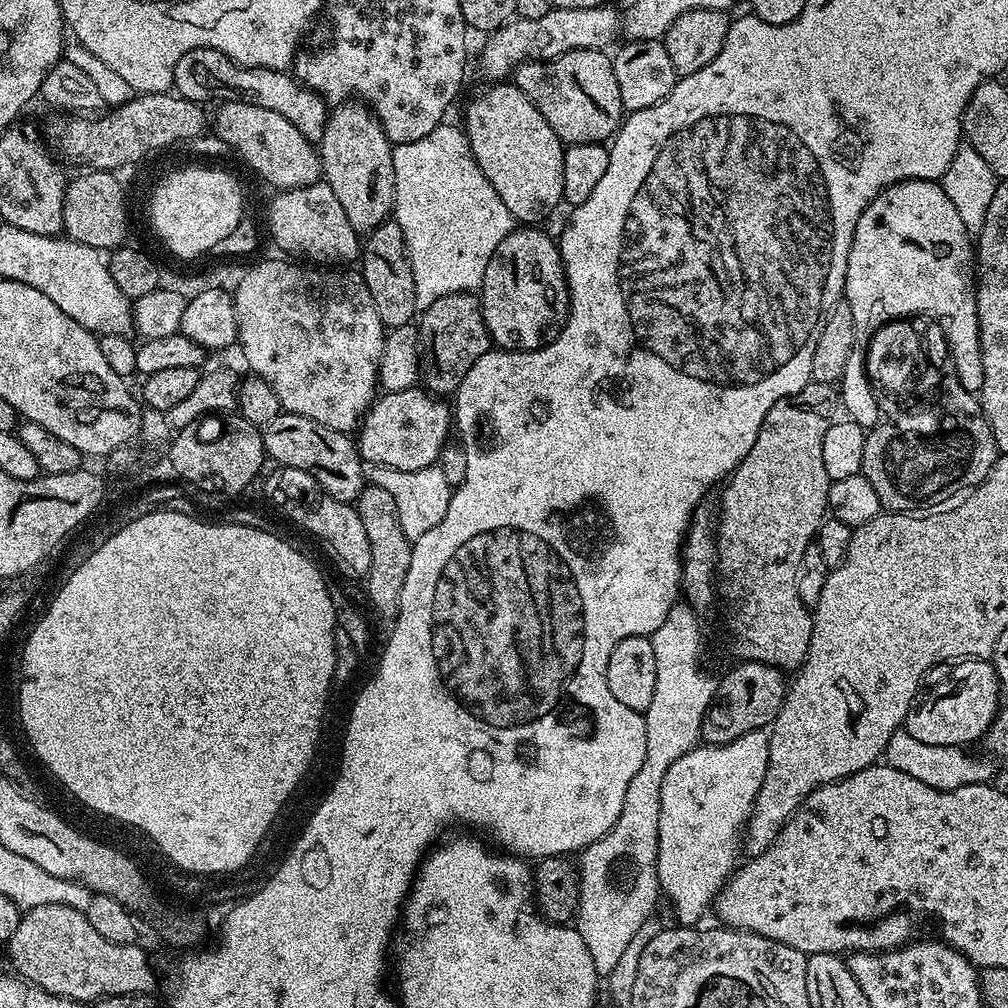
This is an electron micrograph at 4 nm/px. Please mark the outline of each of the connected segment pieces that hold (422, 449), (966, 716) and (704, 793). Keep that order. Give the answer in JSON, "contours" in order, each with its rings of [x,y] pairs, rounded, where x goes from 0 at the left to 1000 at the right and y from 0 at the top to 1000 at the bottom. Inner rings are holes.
{"contours":[[[[417,383],[374,392],[355,422],[357,455],[369,462],[391,466],[419,466],[430,463],[437,455],[438,446],[445,439],[444,428],[449,428],[450,425],[449,406],[445,402],[443,405],[437,397],[439,396],[436,392]]],[[[957,653],[943,661],[930,661],[917,672],[915,686],[911,690],[911,697],[901,706],[901,713],[897,715],[896,725],[901,726],[911,736],[923,736],[923,740],[964,740],[975,733],[978,724],[986,716],[989,706],[994,701],[994,688],[992,674],[988,662],[980,653]]],[[[755,724],[736,728],[728,732],[728,736],[688,741],[661,764],[655,785],[651,871],[658,892],[667,896],[667,905],[675,912],[672,914],[676,918],[690,919],[695,916],[698,904],[709,898],[710,889],[735,856],[736,826],[750,799],[756,772],[760,772],[761,759],[762,726]]]]}

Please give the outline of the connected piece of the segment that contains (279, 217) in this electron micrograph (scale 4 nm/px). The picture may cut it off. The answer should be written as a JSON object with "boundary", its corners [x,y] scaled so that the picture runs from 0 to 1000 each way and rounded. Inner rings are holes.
{"boundary":[[[320,181],[306,183],[303,187],[288,187],[273,191],[270,203],[266,206],[266,226],[270,229],[270,238],[279,246],[281,253],[305,260],[310,264],[345,264],[349,257],[356,255],[359,250],[359,238],[347,224],[347,216],[343,216],[343,208],[335,201],[331,188]]]}

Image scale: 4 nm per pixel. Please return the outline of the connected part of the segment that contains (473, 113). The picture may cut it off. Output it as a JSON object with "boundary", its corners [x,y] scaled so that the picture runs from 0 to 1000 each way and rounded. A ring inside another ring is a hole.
{"boundary":[[[492,81],[474,92],[464,103],[458,127],[478,173],[482,173],[486,185],[494,188],[494,196],[498,196],[502,208],[506,208],[509,219],[532,224],[552,205],[557,205],[561,144],[554,133],[546,129],[542,117],[534,113],[530,101],[526,101],[511,82]]]}

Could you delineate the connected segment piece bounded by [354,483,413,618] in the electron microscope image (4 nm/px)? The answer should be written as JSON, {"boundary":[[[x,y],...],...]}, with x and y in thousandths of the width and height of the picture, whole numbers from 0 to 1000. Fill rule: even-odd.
{"boundary":[[[366,479],[357,487],[351,503],[355,514],[359,514],[359,522],[363,522],[363,534],[367,534],[367,565],[363,572],[365,595],[379,610],[392,612],[397,604],[399,577],[403,577],[403,565],[407,565],[410,537],[406,536],[403,526],[399,526],[399,518],[395,518],[395,501],[391,499],[391,493],[379,486],[379,482]]]}

